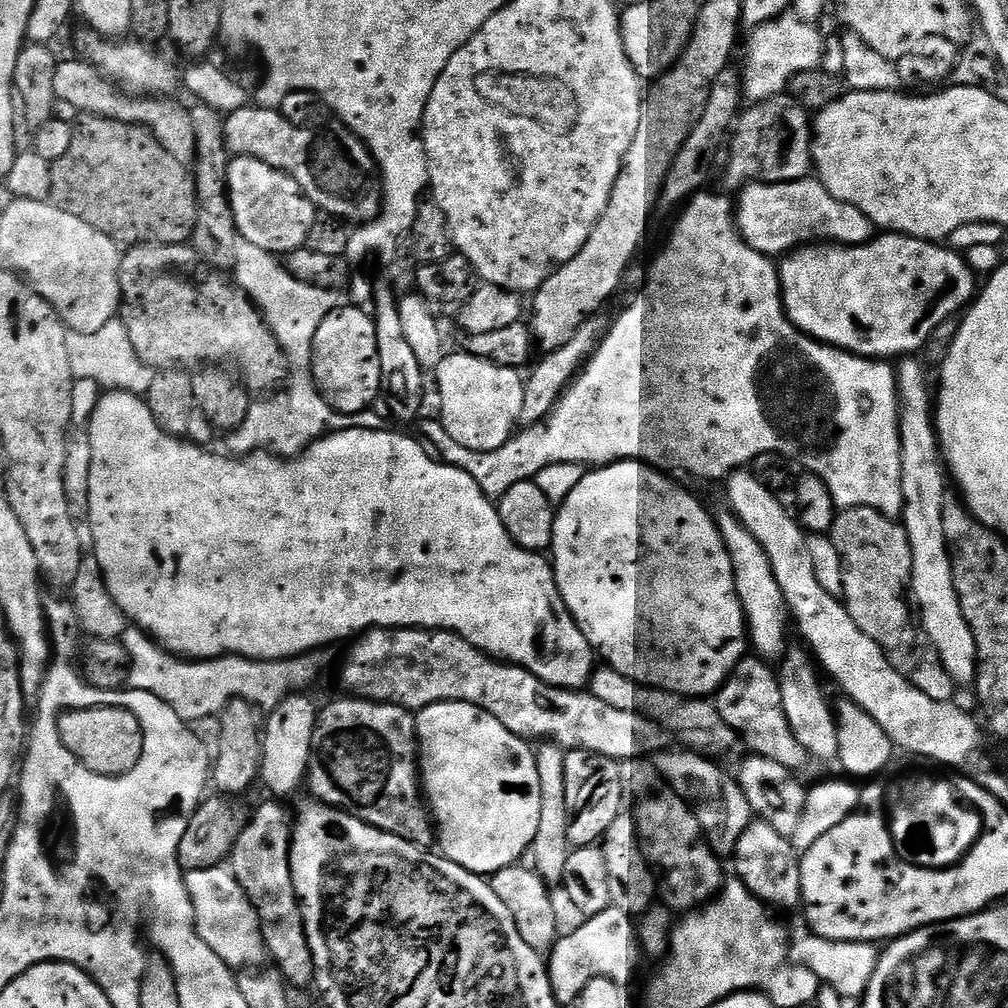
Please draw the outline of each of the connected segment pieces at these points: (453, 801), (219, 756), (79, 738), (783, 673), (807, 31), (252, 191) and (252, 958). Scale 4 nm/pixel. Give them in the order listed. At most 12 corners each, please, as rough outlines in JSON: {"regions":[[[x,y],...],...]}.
{"regions":[[[466,702],[415,713],[438,848],[491,878],[538,834],[533,745]],[[235,700],[218,717],[210,780],[240,798],[262,776],[262,720]],[[103,704],[58,716],[66,750],[99,776],[142,758],[142,726]],[[807,647],[778,664],[782,710],[813,761],[839,754],[837,713]],[[795,14],[751,29],[742,96],[781,95],[820,68],[824,40]],[[228,165],[236,230],[273,254],[305,247],[318,209],[282,170]],[[231,867],[185,875],[202,942],[233,970],[269,959]]]}

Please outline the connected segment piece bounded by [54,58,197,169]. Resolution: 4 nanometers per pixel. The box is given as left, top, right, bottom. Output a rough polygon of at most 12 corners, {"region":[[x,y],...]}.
{"region":[[79,58],[59,61],[56,99],[83,115],[142,125],[196,165],[191,109],[125,92]]}

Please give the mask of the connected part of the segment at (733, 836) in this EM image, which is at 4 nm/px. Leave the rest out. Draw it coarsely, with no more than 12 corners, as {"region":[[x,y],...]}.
{"region":[[695,750],[655,753],[716,855],[731,857],[754,813],[731,771]]}

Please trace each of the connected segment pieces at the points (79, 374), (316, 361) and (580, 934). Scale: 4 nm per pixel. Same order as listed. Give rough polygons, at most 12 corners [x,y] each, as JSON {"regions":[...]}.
{"regions":[[[119,318],[71,333],[73,377],[147,397],[156,377]],[[337,306],[318,326],[312,379],[336,412],[382,392],[375,322]],[[615,906],[560,936],[546,960],[560,1005],[610,974],[627,985],[642,949]]]}

